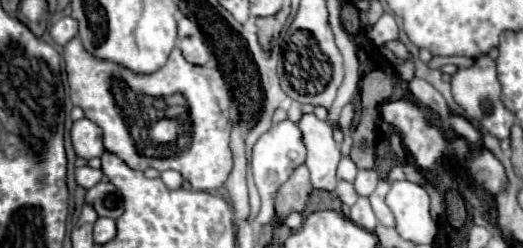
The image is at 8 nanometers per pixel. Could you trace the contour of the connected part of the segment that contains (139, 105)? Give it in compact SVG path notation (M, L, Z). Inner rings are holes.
M73 38L65 46L63 58L71 88L71 102L83 108L85 118L101 126L103 144L107 152L119 156L133 170L177 170L185 178L185 182L191 184L193 190L215 190L225 184L233 166L229 150L231 92L217 68L191 64L183 58L179 48L173 48L163 68L151 74L139 74L117 62L95 58L85 50L79 38Z

